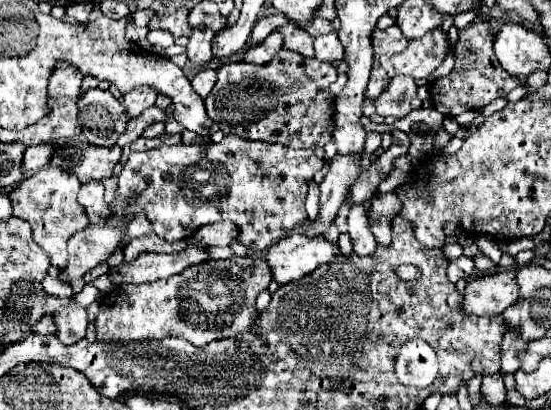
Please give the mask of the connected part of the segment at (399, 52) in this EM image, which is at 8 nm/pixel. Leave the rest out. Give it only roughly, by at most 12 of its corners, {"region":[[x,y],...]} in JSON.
{"region":[[397,26],[371,32],[367,98],[399,74],[429,78],[451,42],[441,28],[407,40]]}

